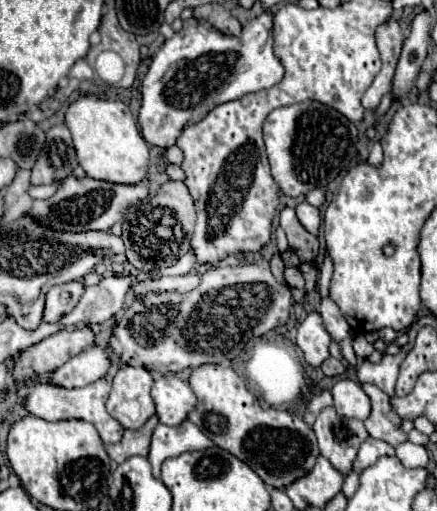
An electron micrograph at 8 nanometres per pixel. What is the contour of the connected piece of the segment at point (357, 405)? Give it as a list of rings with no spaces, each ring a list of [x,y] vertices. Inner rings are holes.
[[[340,379],[332,387],[334,409],[340,415],[366,419],[370,415],[370,397],[362,391],[362,385],[352,379]]]

